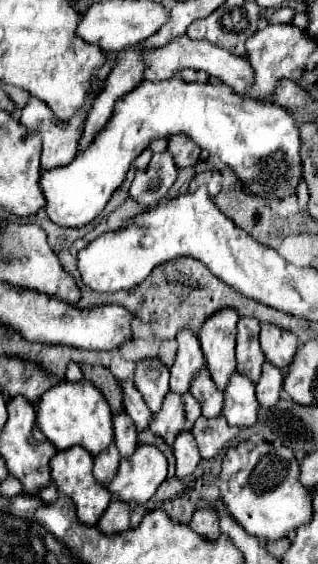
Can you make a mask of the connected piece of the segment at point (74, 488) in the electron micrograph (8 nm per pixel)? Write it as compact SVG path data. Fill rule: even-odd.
M72 446L70 450L66 452L58 452L52 460L50 460L50 474L52 474L52 480L58 488L58 492L66 494L68 498L72 498L74 506L76 506L76 516L80 522L86 522L88 526L94 526L98 522L98 518L102 516L102 512L106 510L108 502L110 502L110 492L106 486L100 486L92 474L92 466L94 466L94 458L78 448L78 446Z

